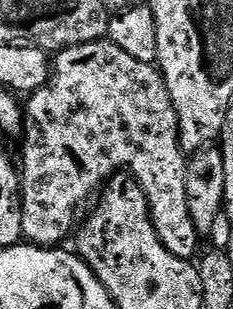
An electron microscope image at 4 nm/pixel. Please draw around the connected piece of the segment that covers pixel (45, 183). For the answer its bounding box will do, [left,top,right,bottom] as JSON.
[22,39,202,261]

